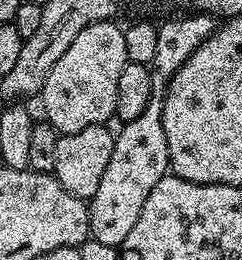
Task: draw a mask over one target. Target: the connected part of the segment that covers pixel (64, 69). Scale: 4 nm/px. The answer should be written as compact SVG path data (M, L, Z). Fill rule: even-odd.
M100 20L75 34L75 42L67 46L59 62L47 74L47 82L43 82L43 90L39 94L41 108L45 111L44 119L58 134L75 134L75 130L87 130L87 126L96 124L108 125L115 116L115 93L119 74L123 74L123 66L129 63L127 46L123 43L122 25L113 20Z

